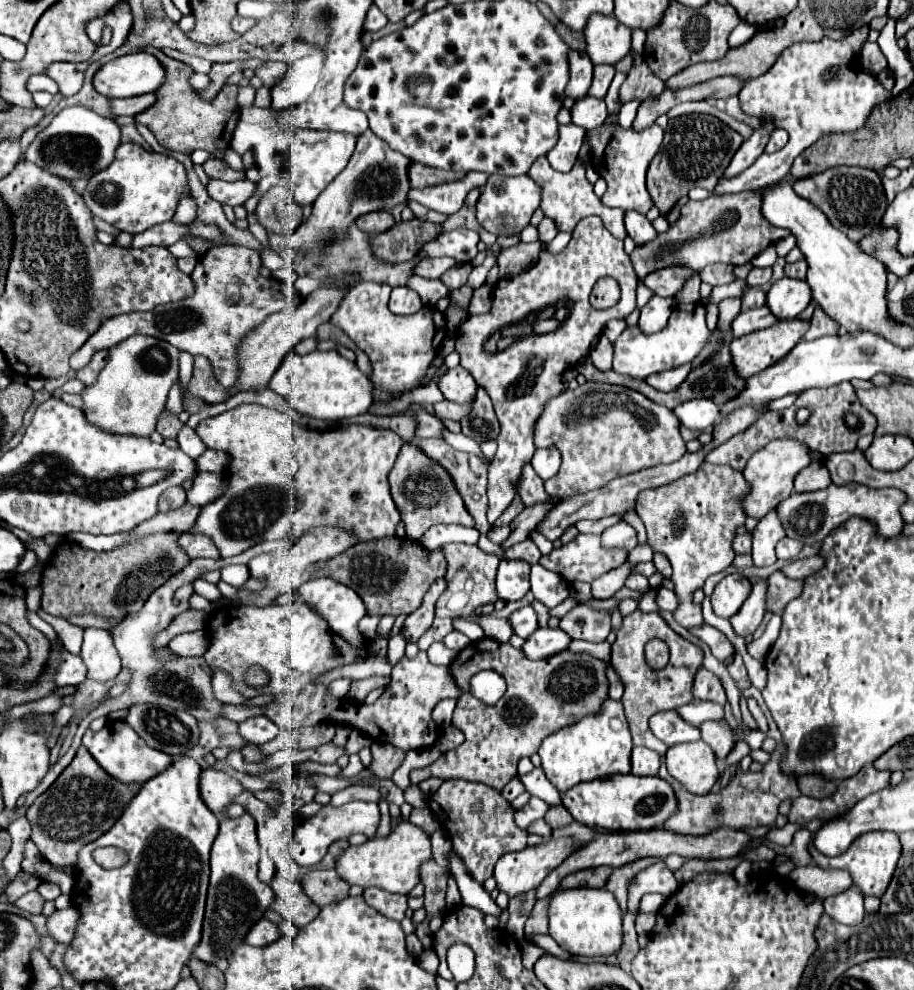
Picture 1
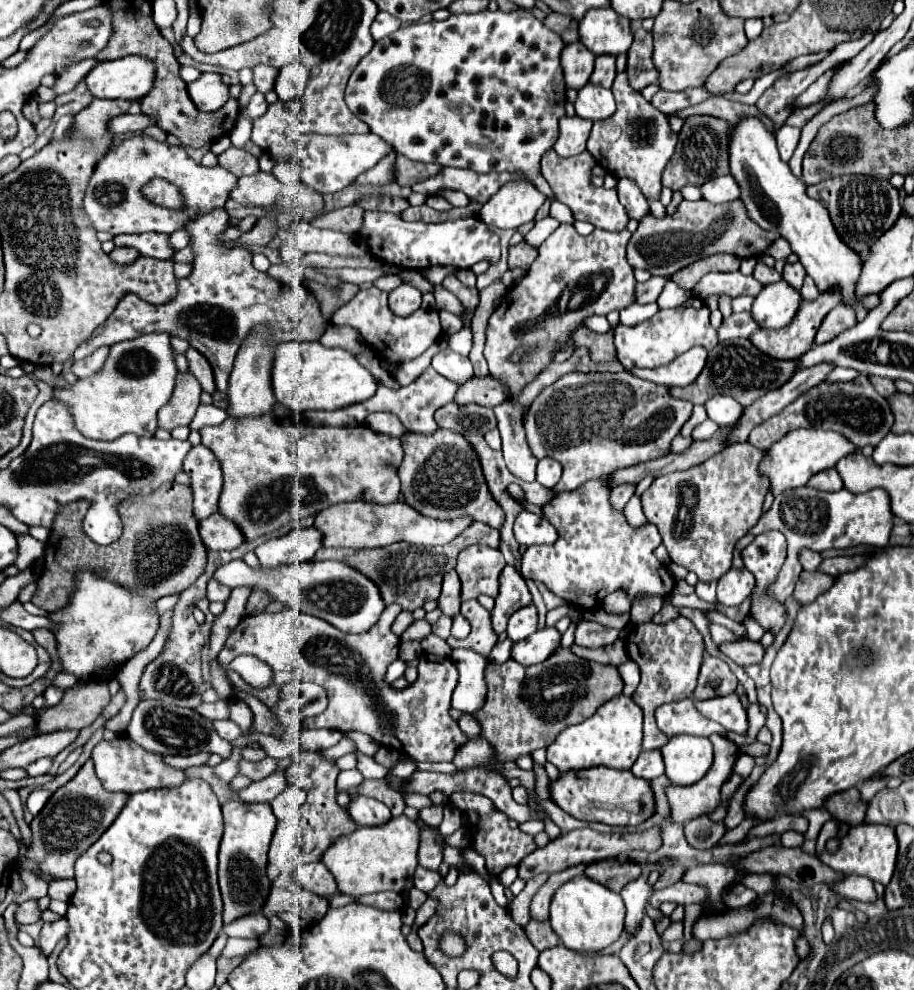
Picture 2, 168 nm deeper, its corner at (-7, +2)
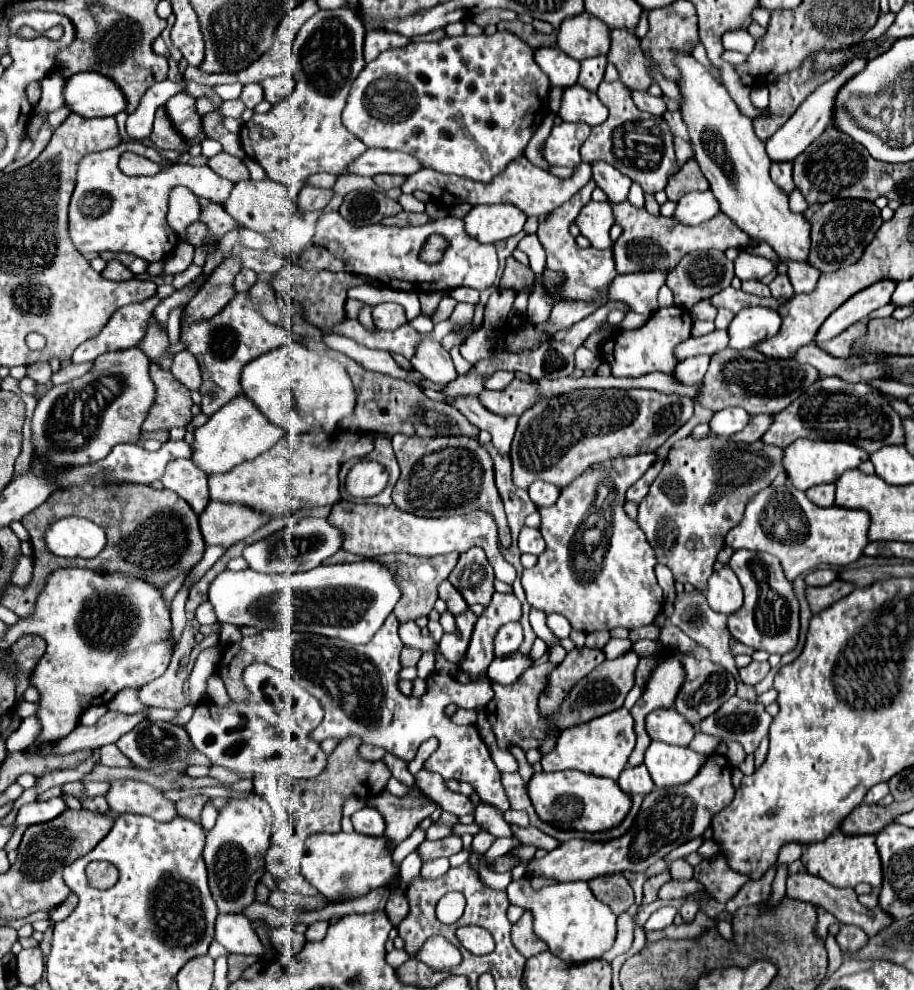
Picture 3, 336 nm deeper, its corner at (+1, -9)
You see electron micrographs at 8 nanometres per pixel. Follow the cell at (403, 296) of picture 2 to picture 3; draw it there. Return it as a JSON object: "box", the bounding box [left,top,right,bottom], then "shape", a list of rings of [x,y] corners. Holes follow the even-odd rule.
{"box":[372,302,406,330],"shape":[[[384,302],[376,304],[372,308],[372,318],[378,330],[396,330],[402,324],[406,324],[406,314],[404,308],[396,302]]]}

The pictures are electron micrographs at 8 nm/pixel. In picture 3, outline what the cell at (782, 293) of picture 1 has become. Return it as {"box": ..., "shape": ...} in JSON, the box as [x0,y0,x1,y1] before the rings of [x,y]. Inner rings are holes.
{"box":[728,308,780,350],"shape":[[[744,308],[740,310],[728,326],[730,342],[728,348],[746,350],[772,338],[780,330],[780,316],[776,310],[770,308]]]}

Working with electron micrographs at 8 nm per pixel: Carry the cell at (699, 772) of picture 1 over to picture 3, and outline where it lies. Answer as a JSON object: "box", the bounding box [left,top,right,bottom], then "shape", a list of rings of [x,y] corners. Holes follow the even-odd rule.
{"box":[644,742,706,788],"shape":[[[652,742],[644,754],[644,764],[656,786],[668,788],[690,782],[706,762],[706,754],[698,754],[686,746]]]}

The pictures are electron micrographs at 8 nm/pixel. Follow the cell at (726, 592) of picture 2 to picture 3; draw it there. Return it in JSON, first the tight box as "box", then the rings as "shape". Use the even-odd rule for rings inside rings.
{"box":[706,566,742,614],"shape":[[[728,566],[710,576],[706,598],[708,604],[722,614],[732,614],[742,606],[742,586]]]}

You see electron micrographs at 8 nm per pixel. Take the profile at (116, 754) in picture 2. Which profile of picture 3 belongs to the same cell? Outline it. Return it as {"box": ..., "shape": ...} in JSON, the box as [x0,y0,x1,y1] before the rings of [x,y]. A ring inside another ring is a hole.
{"box":[106,780,176,822],"shape":[[[112,780],[112,788],[106,794],[110,812],[116,814],[140,814],[158,822],[170,822],[176,818],[174,802],[166,800],[160,790],[136,780]]]}

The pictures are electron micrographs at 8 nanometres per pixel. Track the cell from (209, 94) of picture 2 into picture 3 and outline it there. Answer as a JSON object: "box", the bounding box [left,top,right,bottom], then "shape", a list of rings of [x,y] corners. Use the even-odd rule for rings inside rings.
{"box":[166,92,202,140],"shape":[[[180,92],[166,102],[166,116],[170,118],[174,130],[184,140],[192,140],[200,132],[202,118],[196,114],[194,104],[196,104],[196,98],[186,92]]]}

